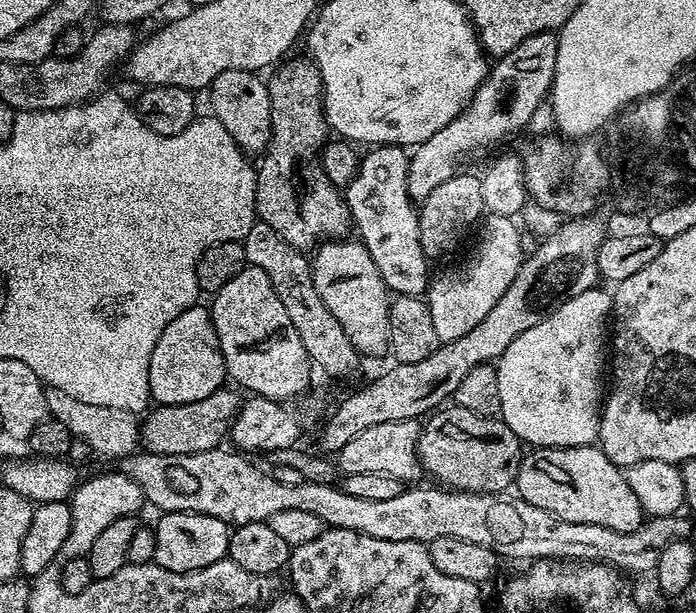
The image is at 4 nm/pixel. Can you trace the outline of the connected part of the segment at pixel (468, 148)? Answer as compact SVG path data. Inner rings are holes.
M555 31L539 32L526 38L510 54L499 57L489 67L484 81L478 86L474 98L442 130L438 130L426 142L415 145L408 158L406 186L414 202L430 198L436 187L442 186L461 171L460 163L475 152L484 152L507 136L520 132L536 116L540 103L549 99L554 82L554 70L558 62L558 36Z

